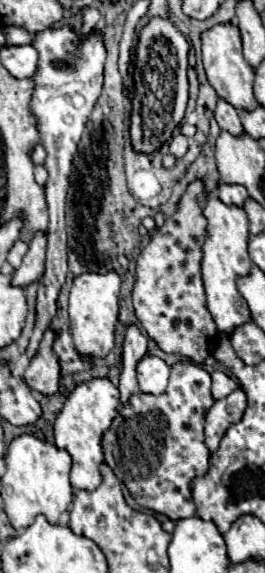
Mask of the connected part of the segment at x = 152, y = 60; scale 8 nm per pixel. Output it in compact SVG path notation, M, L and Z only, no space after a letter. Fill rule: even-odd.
M162 17L150 19L138 31L130 111L130 143L138 153L154 155L160 151L160 147L172 139L172 133L184 117L188 103L188 47L186 37Z

